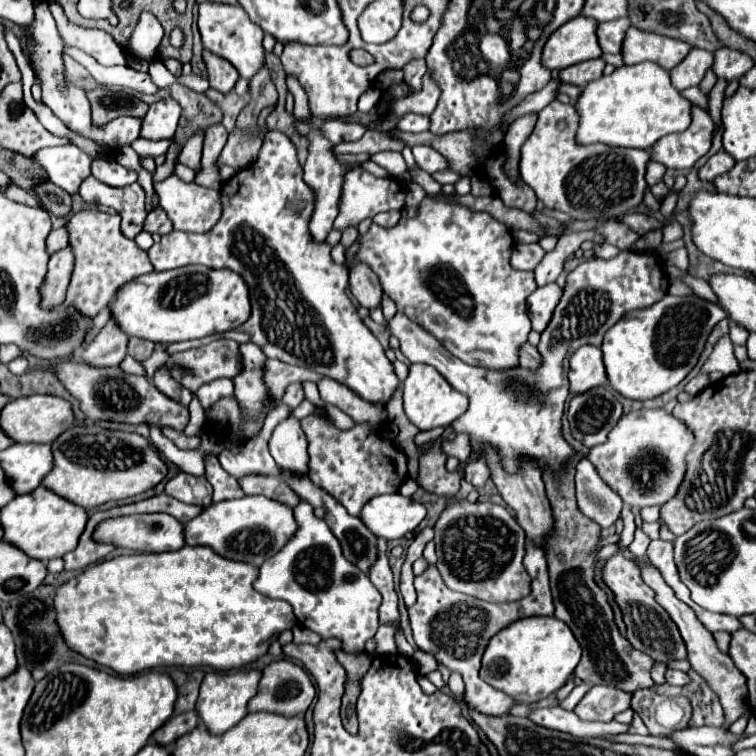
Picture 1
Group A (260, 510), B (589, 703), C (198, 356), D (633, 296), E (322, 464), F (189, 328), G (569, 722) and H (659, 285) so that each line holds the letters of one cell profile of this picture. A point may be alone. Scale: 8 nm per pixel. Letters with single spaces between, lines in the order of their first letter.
A
B
C
D H
E
F
G

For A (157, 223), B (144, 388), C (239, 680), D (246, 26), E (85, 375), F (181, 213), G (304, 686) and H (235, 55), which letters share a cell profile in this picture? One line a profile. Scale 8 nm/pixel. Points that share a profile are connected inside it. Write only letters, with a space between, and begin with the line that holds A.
A
B E
C
D H
F
G

